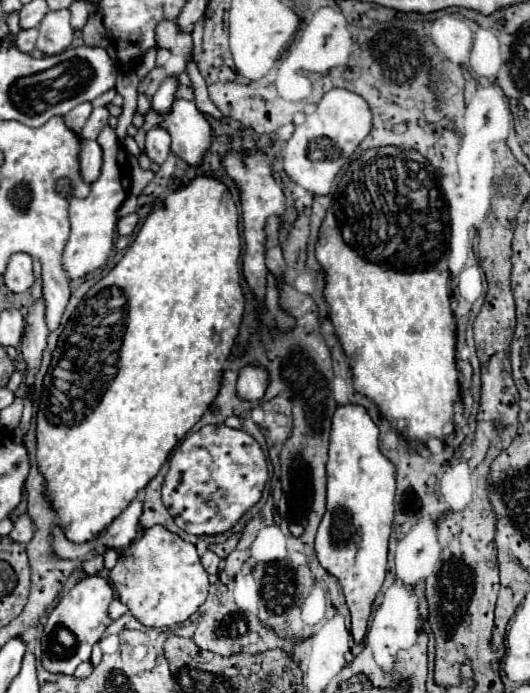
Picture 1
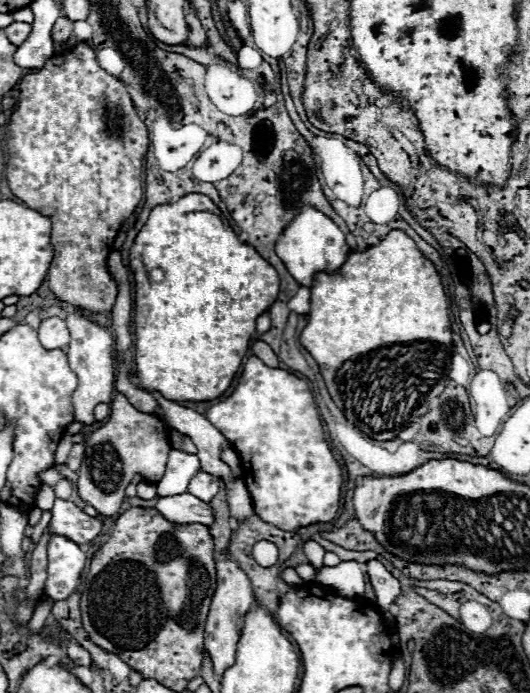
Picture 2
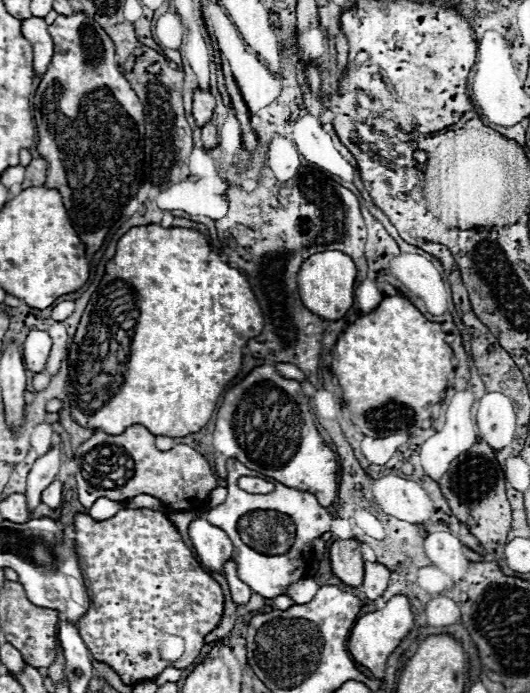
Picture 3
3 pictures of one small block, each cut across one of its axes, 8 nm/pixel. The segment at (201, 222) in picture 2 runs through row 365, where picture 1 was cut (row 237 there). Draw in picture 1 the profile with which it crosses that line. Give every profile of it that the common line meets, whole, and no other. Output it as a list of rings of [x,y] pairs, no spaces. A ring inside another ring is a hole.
[[[196,176],[186,186],[178,186],[172,190],[160,206],[156,206],[144,220],[140,232],[136,234],[134,242],[128,246],[122,260],[112,268],[100,282],[96,282],[86,298],[84,308],[78,308],[76,314],[70,316],[68,324],[64,326],[58,346],[52,354],[50,370],[46,372],[42,396],[38,404],[38,450],[36,460],[40,466],[40,472],[46,478],[46,488],[50,502],[58,510],[60,526],[64,528],[64,534],[72,542],[86,542],[100,534],[108,524],[122,514],[122,510],[138,496],[140,490],[146,488],[146,484],[158,474],[160,466],[170,456],[172,448],[184,438],[184,434],[202,418],[202,414],[208,410],[208,406],[214,402],[214,398],[220,392],[222,386],[222,366],[234,346],[234,340],[238,336],[238,328],[244,314],[244,292],[240,286],[240,230],[238,230],[238,208],[236,202],[228,190],[228,186],[214,176]]]

